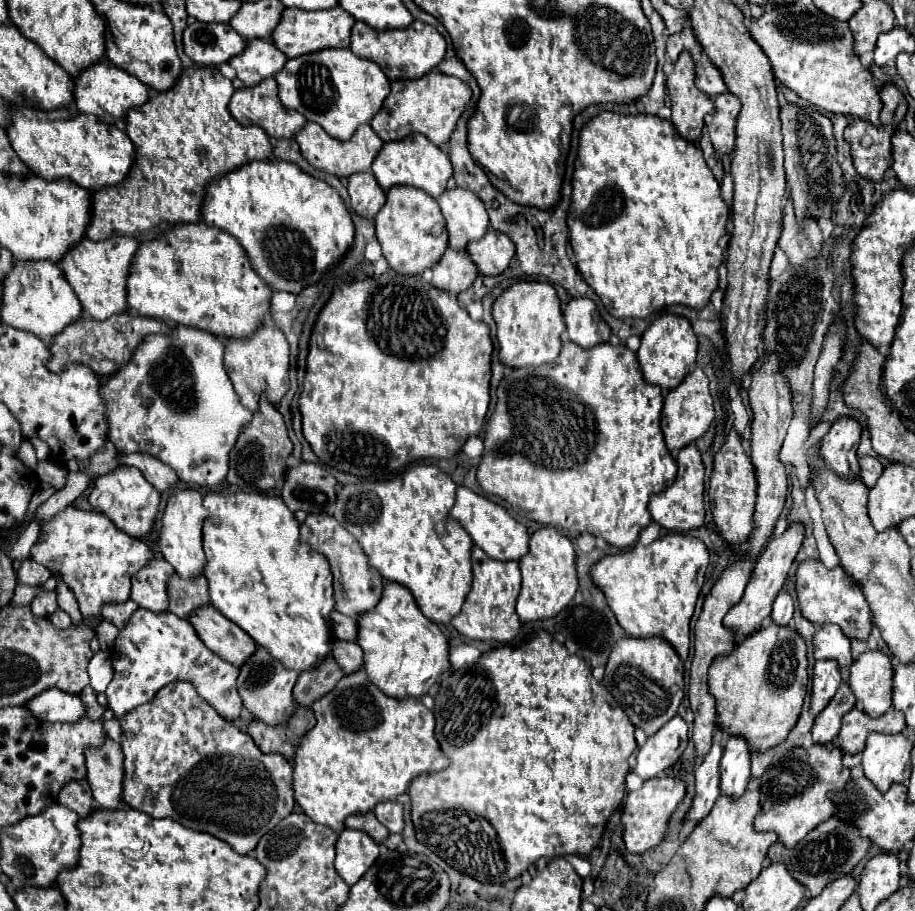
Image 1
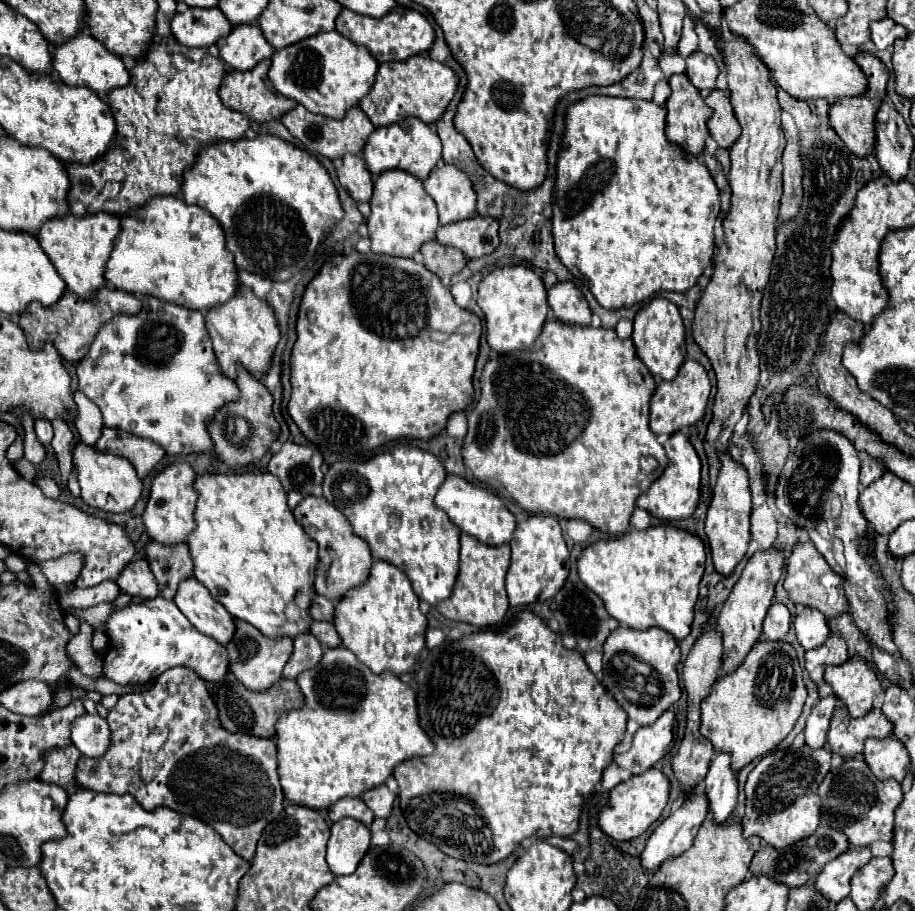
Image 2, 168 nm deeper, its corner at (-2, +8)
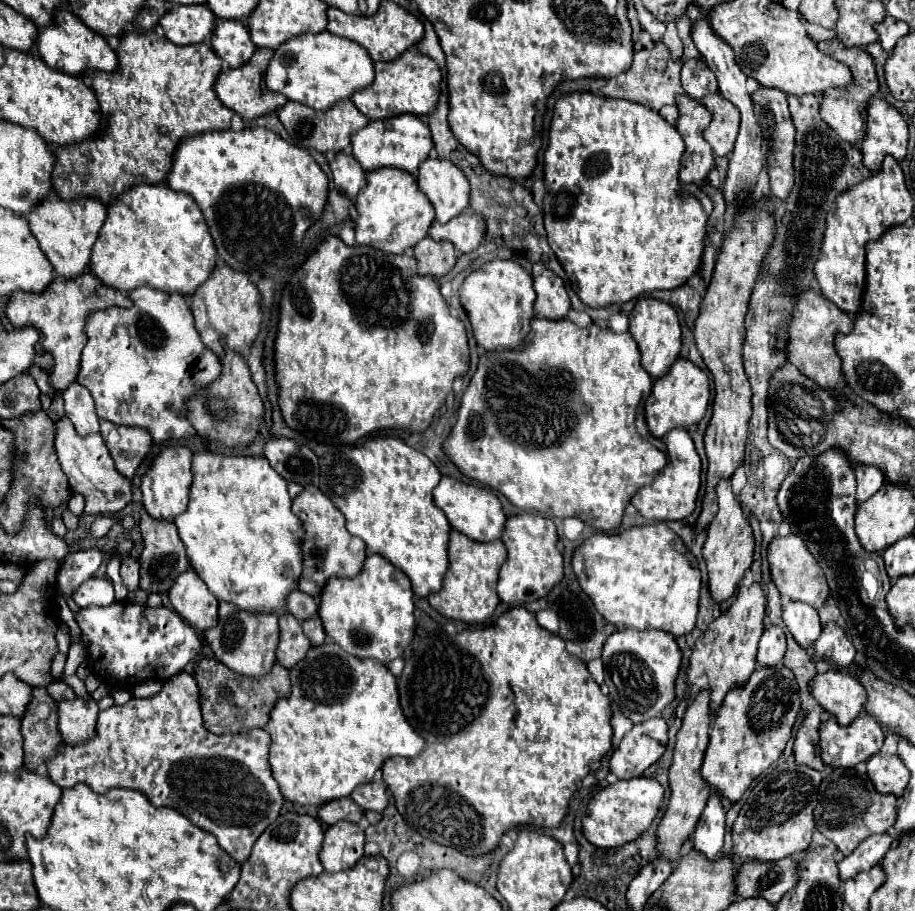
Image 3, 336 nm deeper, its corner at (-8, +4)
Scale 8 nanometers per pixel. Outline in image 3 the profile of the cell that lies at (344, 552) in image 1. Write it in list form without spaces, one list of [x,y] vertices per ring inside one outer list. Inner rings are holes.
[[[304,487],[304,491],[292,501],[292,511],[298,515],[304,537],[302,537],[302,575],[298,579],[298,589],[318,597],[320,589],[330,577],[354,577],[360,573],[366,559],[366,547],[362,539],[350,535],[344,527],[344,515],[330,503],[330,499],[316,487]]]

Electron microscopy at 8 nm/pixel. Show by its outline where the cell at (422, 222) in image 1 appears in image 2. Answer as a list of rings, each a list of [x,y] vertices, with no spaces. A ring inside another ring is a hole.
[[[386,171],[374,179],[374,195],[370,199],[372,213],[366,225],[372,239],[372,251],[390,257],[414,257],[426,241],[436,239],[438,211],[436,203],[426,195],[420,179],[406,171]]]

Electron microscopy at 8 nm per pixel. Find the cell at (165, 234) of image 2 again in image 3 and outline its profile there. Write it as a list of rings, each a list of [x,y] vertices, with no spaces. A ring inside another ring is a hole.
[[[158,183],[158,187],[134,187],[134,191],[126,191],[122,199],[114,199],[108,207],[106,223],[98,233],[94,243],[94,253],[90,255],[90,271],[102,279],[108,287],[118,291],[132,291],[142,285],[166,291],[166,293],[180,293],[192,295],[198,285],[202,285],[216,263],[214,241],[208,233],[206,221],[202,211],[194,203],[194,199],[182,191],[172,191],[168,185]]]

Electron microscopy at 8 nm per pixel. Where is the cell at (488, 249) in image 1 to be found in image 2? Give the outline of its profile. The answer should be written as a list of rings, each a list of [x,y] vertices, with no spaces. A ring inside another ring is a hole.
[[[472,217],[444,225],[436,233],[436,241],[460,249],[468,259],[480,259],[494,253],[500,245],[498,221],[492,217]]]

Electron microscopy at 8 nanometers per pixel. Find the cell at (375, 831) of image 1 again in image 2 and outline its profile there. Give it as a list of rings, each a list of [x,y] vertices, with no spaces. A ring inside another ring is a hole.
[[[358,797],[340,799],[336,805],[332,805],[332,809],[328,809],[328,813],[330,813],[330,819],[332,821],[340,821],[344,817],[358,819],[364,825],[372,825],[372,821],[374,821],[372,811],[368,811],[366,803],[362,799],[358,799]]]

